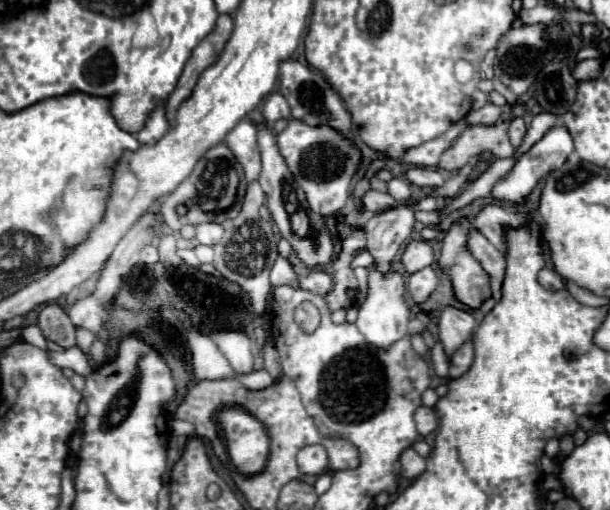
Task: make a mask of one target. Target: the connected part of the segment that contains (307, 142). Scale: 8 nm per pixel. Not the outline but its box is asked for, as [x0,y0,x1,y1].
[277,119,359,215]

